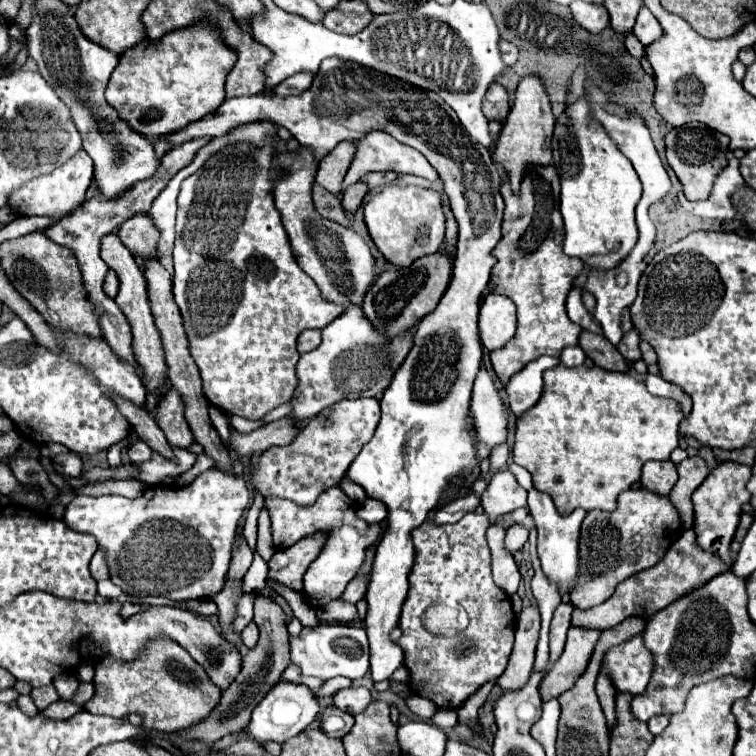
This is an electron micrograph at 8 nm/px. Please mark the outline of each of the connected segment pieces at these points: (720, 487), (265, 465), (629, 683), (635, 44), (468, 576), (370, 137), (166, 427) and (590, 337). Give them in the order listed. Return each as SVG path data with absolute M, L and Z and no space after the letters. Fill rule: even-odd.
M721 462L705 480L703 484L693 492L693 506L695 506L695 524L693 532L697 534L697 546L705 552L713 552L723 560L725 566L733 564L731 554L731 540L735 536L739 518L741 518L741 506L751 500L751 494L747 492L745 484L751 478L751 468L737 462Z
M375 398L341 400L341 402L321 410L307 424L301 424L301 428L291 444L273 446L259 456L259 464L251 474L253 490L259 492L263 498L283 498L283 500L293 500L299 506L311 506L319 498L321 492L325 492L331 486L337 486L345 478L347 468L357 458L363 444L367 444L371 440L377 422L379 422L379 402Z
M643 632L609 648L603 656L603 666L617 692L629 692L633 696L643 694L655 670L653 654L643 644Z
M629 32L629 34L625 34L625 38L623 38L623 42L625 42L625 48L629 50L629 54L631 56L635 56L635 58L641 58L643 56L643 52L645 52L645 48L641 46L641 42L635 38L635 34L633 32Z
M469 512L455 524L435 526L425 520L411 532L415 564L409 574L409 594L399 620L403 630L399 646L405 652L413 694L433 700L439 708L459 708L483 684L497 680L505 672L513 650L515 612L511 598L491 578L491 552L485 540L489 524L485 512ZM437 602L463 606L469 614L469 626L453 638L429 634L421 618Z
M369 132L365 138L361 138L361 140L357 142L357 154L355 154L355 160L353 160L353 164L351 164L351 168L349 168L349 172L347 172L345 180L343 180L343 184L341 184L341 192L343 192L347 186L355 184L363 174L375 172L375 170L393 170L393 172L397 172L397 174L415 174L415 176L427 178L427 180L431 180L431 182L439 180L435 168L429 164L429 160L427 160L421 152L417 152L415 148L411 148L411 146L407 146L407 144L401 144L399 140L395 140L393 136L389 136L389 134L385 134L385 132Z
M171 386L169 392L163 396L165 400L159 402L157 406L157 426L165 432L165 438L169 440L171 446L177 448L189 448L193 444L193 434L187 426L187 420L183 416L185 402L179 396L179 392Z
M583 330L579 336L579 346L597 366L601 366L605 370L617 370L617 372L629 370L627 360L617 352L617 348L613 344L609 344L609 340L605 340L605 336Z

